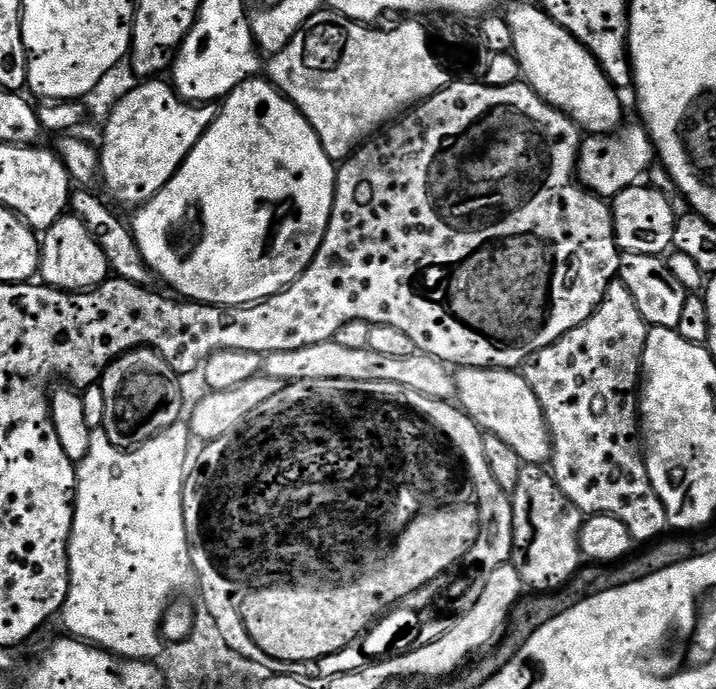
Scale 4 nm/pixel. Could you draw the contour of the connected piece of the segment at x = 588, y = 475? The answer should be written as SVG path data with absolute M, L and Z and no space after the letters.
M614 282L606 290L594 314L590 314L582 326L574 326L574 330L538 350L522 365L523 378L530 390L534 390L548 423L548 433L552 435L550 471L556 485L566 498L570 498L570 502L574 502L574 506L578 506L580 512L588 516L618 518L636 542L655 541L663 537L664 528L669 527L666 506L662 506L650 482L648 461L638 435L638 389L642 384L649 327L634 302L634 294L630 294L624 284Z

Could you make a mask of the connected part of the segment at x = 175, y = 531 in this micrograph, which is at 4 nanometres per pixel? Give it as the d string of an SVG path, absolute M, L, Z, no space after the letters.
M180 419L177 424L159 432L154 438L150 438L141 448L125 450L115 448L106 438L103 430L93 431L90 438L90 450L86 458L78 462L76 469L76 513L72 519L72 533L68 539L68 597L62 609L64 616L64 628L69 637L83 640L95 647L103 648L114 656L126 660L150 660L156 661L166 641L162 631L164 612L169 604L177 599L176 592L188 592L198 584L198 568L190 558L190 546L186 538L186 518L182 514L182 502L184 501L184 477L190 467L190 455L188 447L194 444L194 437L189 421Z

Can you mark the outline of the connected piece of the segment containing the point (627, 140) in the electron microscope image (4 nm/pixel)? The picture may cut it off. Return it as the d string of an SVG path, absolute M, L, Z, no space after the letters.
M625 123L606 136L585 135L576 153L576 174L579 183L601 198L617 196L622 190L641 183L644 171L657 159L656 148L643 123Z

